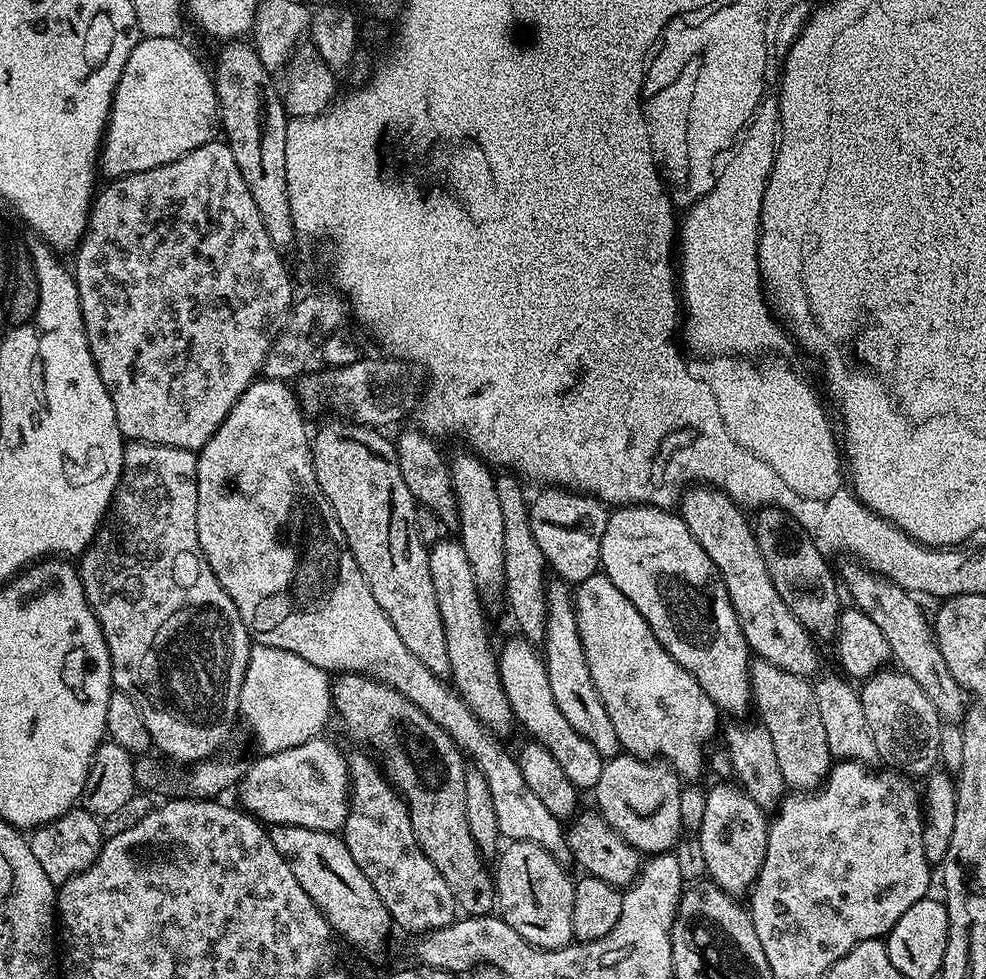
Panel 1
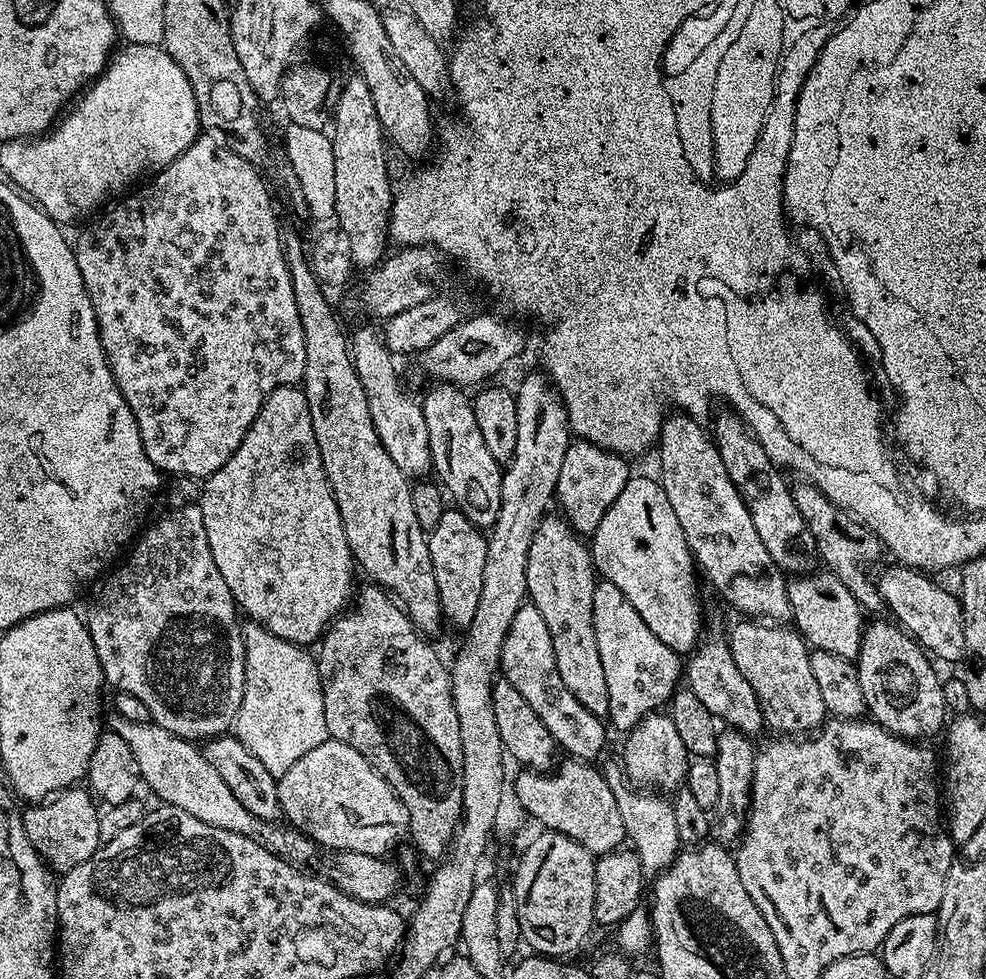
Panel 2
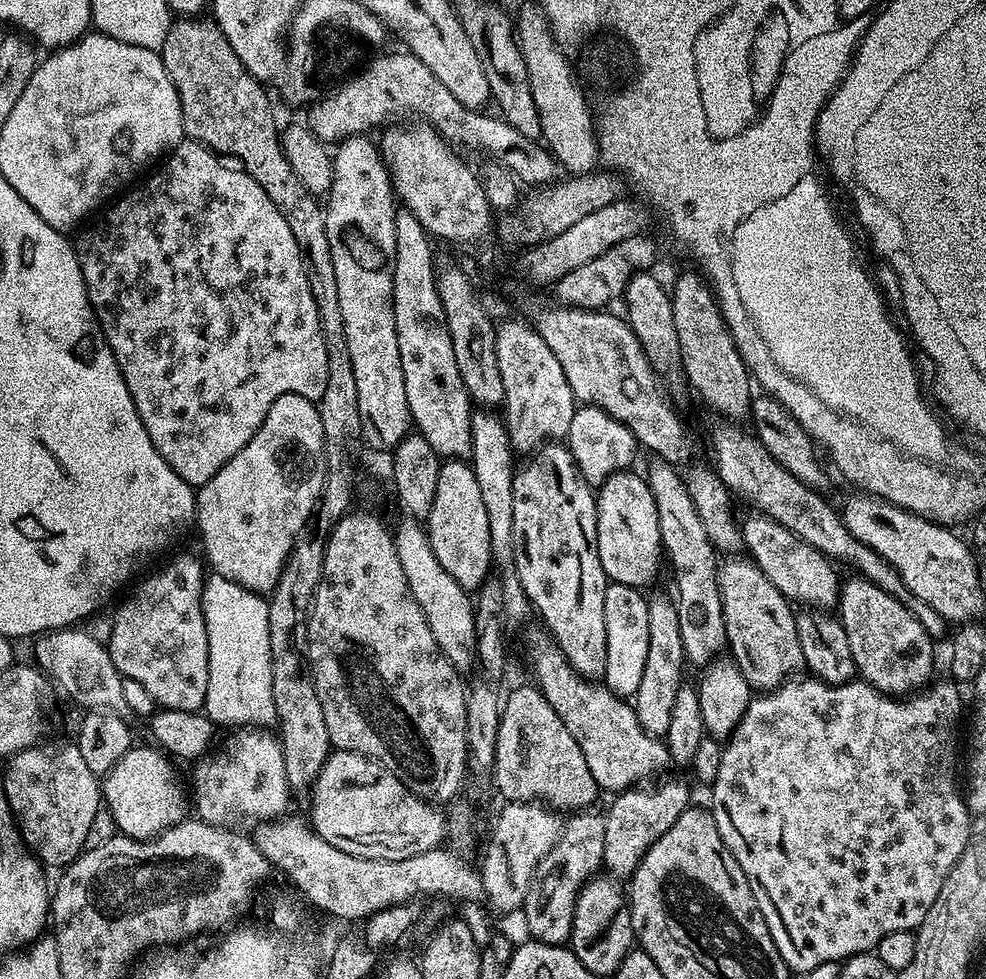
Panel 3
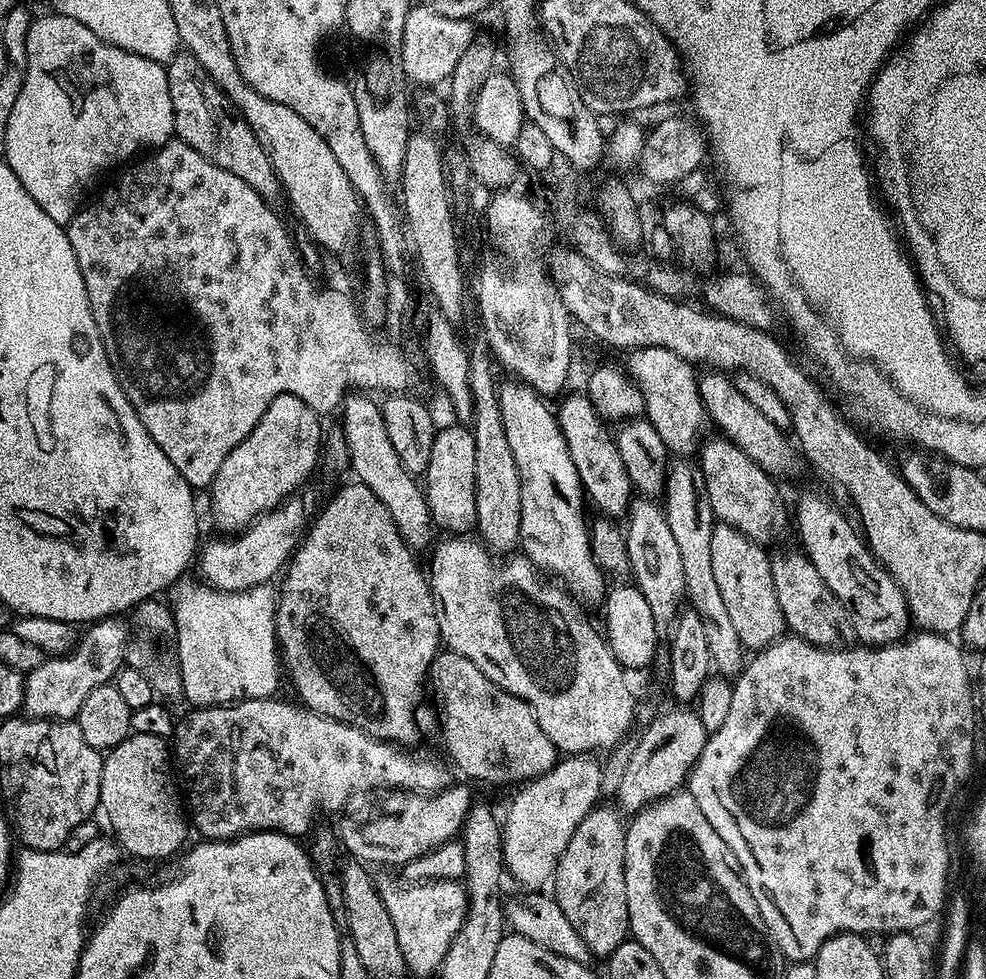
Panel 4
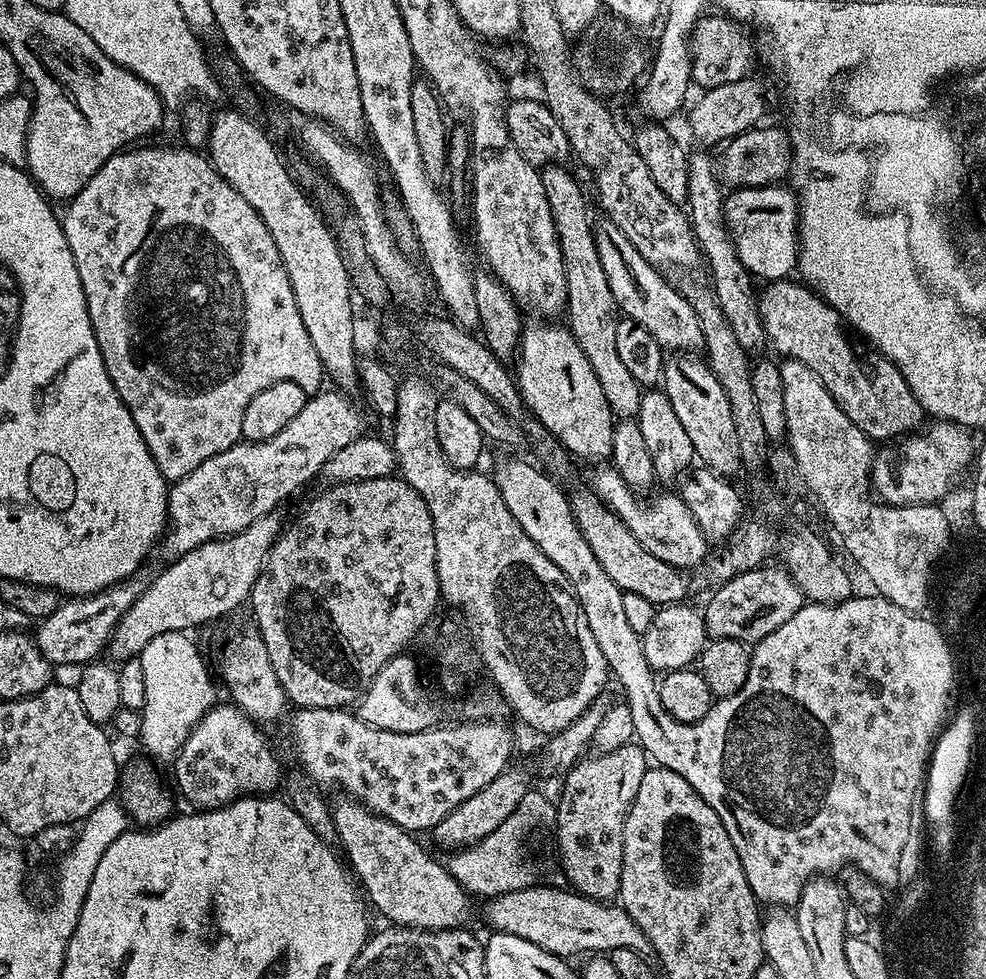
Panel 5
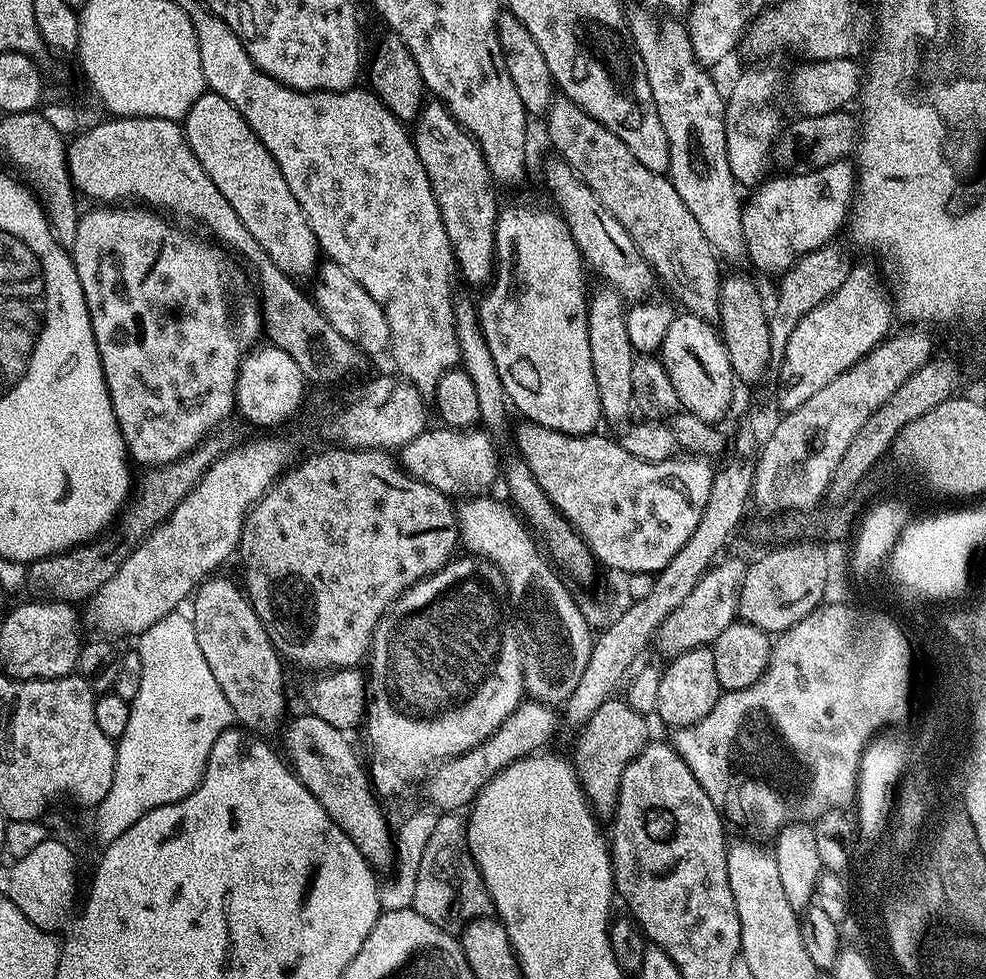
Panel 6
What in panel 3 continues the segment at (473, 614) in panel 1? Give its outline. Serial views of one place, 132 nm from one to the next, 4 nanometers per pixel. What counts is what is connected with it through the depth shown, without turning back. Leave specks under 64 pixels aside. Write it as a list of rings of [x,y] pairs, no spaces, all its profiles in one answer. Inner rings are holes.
[[[448,458],[441,463],[438,488],[434,490],[434,506],[430,506],[426,531],[429,544],[443,570],[467,593],[479,590],[489,579],[494,565],[490,546],[490,518],[486,518],[482,490],[478,490],[478,478],[474,478],[471,463],[460,458]]]

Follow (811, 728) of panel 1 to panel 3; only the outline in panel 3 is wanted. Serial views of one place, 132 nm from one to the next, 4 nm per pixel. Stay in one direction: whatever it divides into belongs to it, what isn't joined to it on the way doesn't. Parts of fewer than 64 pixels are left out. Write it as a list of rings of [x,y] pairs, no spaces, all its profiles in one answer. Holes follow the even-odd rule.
[[[728,558],[716,570],[716,581],[722,598],[726,622],[727,651],[742,670],[749,688],[757,693],[773,688],[795,677],[804,668],[802,646],[798,642],[796,612],[785,596],[762,574],[751,559]]]

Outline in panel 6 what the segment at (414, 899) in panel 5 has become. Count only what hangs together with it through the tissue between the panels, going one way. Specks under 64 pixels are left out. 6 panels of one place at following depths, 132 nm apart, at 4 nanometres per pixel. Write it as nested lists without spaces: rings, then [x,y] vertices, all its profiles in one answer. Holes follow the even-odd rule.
[[[303,715],[293,720],[291,717],[283,729],[284,744],[288,747],[288,756],[296,771],[295,779],[304,784],[314,798],[318,798],[326,814],[330,814],[335,824],[342,826],[369,865],[391,865],[394,860],[394,836],[390,828],[388,832],[388,820],[383,810],[376,805],[378,796],[366,775],[365,765],[364,768],[360,765],[348,741],[349,733],[343,728],[330,726],[330,722],[322,722],[322,718],[317,716]]]

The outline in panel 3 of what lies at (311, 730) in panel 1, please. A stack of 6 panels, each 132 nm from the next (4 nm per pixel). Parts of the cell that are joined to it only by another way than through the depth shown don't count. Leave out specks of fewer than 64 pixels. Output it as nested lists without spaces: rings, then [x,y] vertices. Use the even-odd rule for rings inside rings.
[[[212,574],[204,581],[202,614],[208,643],[208,677],[203,715],[217,726],[225,724],[228,730],[267,729],[275,725],[267,599],[246,586],[238,586],[238,582],[230,582],[230,578]]]

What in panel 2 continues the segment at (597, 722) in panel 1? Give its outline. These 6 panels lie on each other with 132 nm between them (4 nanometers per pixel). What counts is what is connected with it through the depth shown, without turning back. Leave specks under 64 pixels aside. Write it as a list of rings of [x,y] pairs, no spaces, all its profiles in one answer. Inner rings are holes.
[[[545,515],[541,519],[540,525],[534,530],[526,554],[527,599],[536,607],[538,614],[542,614],[542,619],[546,622],[546,630],[550,630],[550,642],[554,646],[554,662],[558,662],[558,674],[562,682],[566,682],[566,690],[570,690],[570,694],[574,694],[574,698],[586,710],[590,710],[590,714],[604,718],[610,710],[610,694],[606,694],[606,674],[602,671],[602,660],[598,658],[592,618],[594,586],[598,576],[594,571],[589,545],[572,531],[567,520],[559,515],[556,515],[557,517],[552,515]]]

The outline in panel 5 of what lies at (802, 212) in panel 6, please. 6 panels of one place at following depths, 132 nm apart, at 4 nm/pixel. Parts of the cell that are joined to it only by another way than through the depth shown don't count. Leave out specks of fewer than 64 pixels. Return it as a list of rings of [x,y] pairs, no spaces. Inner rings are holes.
[[[784,186],[739,188],[729,191],[724,202],[724,220],[728,224],[728,233],[732,236],[738,258],[742,266],[746,266],[746,270],[760,282],[787,280],[798,268],[802,208],[795,191],[787,192],[786,189],[780,187]]]

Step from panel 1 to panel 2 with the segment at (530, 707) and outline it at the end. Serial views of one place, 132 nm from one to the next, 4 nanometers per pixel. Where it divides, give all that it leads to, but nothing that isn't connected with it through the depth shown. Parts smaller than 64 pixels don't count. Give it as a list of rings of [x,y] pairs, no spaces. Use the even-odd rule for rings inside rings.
[[[531,602],[524,603],[518,610],[518,614],[514,614],[514,622],[510,622],[510,630],[506,634],[500,655],[500,672],[503,679],[508,680],[510,686],[514,686],[514,690],[518,690],[518,694],[522,694],[522,698],[526,698],[526,702],[532,707],[534,714],[538,714],[538,718],[542,718],[542,723],[546,725],[546,730],[550,730],[561,753],[567,754],[573,760],[596,762],[600,751],[604,748],[604,743],[608,740],[607,734],[604,733],[605,721],[599,716],[590,714],[590,710],[586,710],[574,698],[574,694],[570,694],[570,690],[566,690],[566,682],[562,682],[562,678],[558,674],[558,662],[554,662],[554,646],[550,642],[550,630],[546,630],[546,622],[542,619],[542,614],[538,614],[538,610]]]

